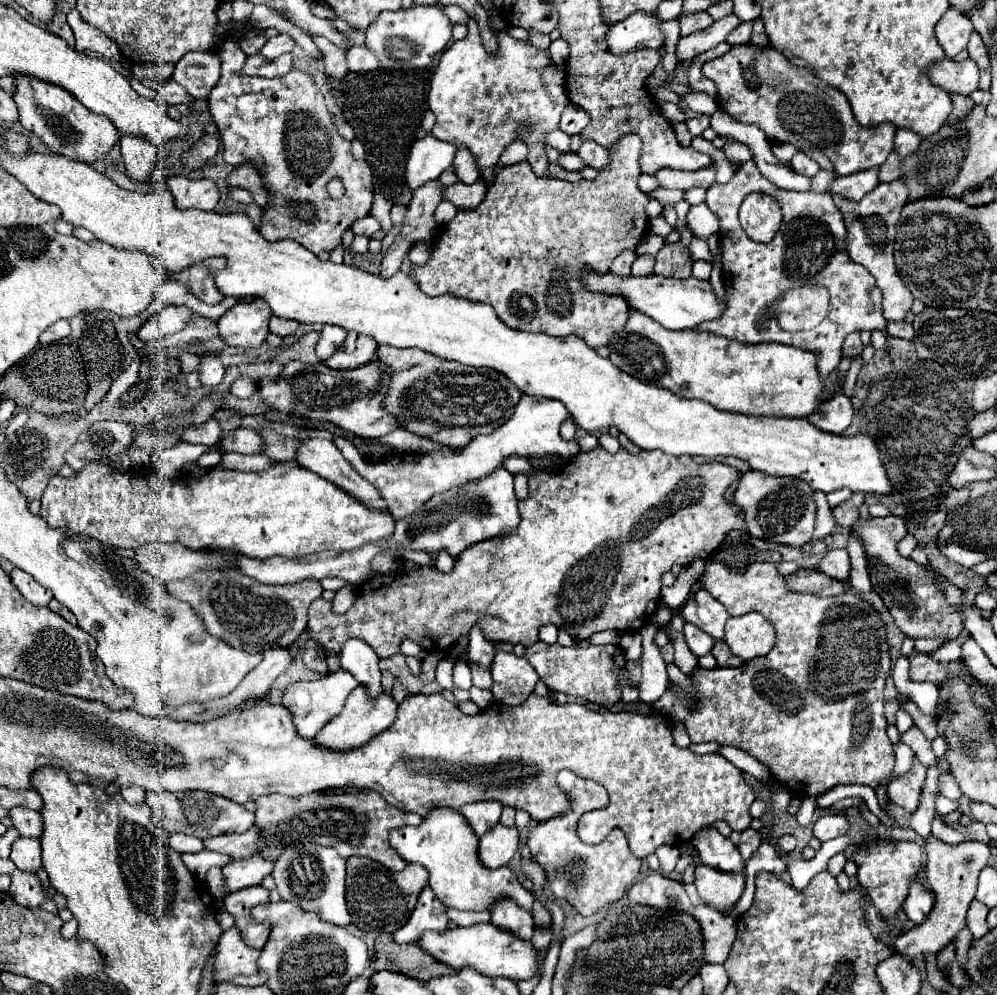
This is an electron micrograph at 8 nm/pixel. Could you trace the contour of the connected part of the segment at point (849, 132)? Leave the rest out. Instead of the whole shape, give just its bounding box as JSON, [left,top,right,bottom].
[702,45,896,175]

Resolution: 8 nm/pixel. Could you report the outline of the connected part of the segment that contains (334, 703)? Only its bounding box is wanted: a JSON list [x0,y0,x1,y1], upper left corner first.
[282,669,358,739]

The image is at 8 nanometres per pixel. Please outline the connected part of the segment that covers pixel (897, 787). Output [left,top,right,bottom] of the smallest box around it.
[888,759,926,813]

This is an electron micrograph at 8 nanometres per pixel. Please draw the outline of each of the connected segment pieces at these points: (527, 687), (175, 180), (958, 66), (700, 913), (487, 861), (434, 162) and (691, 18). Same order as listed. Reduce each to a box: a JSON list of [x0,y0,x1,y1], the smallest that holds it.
[[492,651,538,705],[168,177,220,211],[930,59,980,95],[692,907,736,963],[478,823,518,869],[406,135,456,189],[680,11,714,35]]

